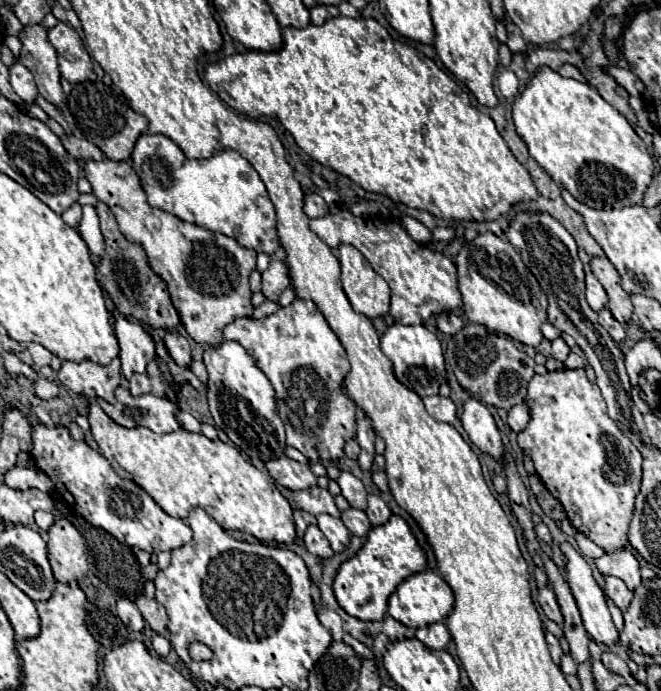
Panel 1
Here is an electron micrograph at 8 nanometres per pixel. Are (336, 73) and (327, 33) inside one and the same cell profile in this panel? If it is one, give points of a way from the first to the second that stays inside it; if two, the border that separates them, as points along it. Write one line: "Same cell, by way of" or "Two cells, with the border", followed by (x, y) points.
Same cell, by way of (333, 53)

